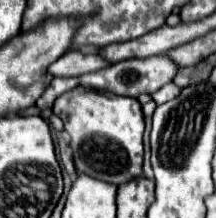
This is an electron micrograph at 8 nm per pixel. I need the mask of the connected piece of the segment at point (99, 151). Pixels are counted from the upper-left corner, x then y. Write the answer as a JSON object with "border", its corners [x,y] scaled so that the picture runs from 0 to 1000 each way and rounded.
{"border":[[[352,399],[259,454],[250,518],[296,555],[296,601],[324,619],[333,720],[370,794],[528,849],[657,812],[667,528],[639,454]]]}

